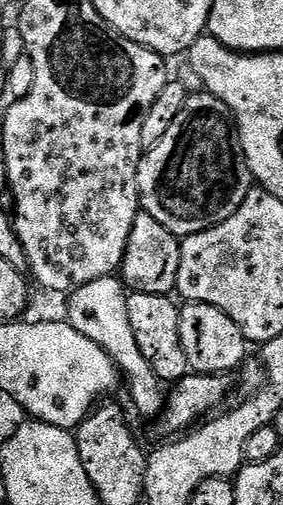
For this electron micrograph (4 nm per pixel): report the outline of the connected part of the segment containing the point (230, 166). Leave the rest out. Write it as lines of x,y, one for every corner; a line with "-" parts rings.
198,93
188,96
169,132
139,162
142,209
180,240
229,220
253,188
231,110
217,96

